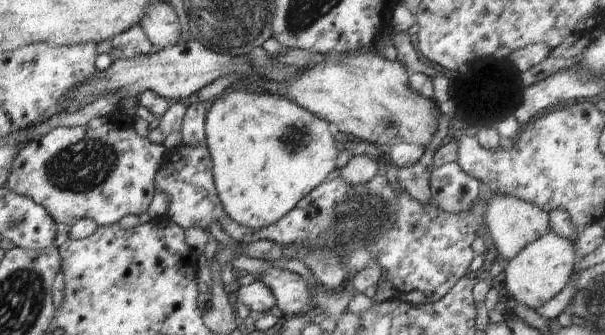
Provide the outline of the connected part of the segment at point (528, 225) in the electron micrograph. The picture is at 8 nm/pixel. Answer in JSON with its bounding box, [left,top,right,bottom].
[483,195,550,260]

